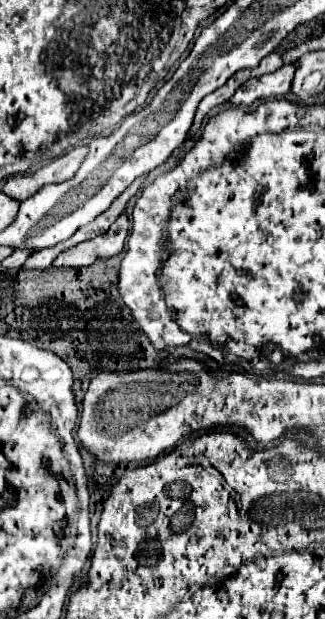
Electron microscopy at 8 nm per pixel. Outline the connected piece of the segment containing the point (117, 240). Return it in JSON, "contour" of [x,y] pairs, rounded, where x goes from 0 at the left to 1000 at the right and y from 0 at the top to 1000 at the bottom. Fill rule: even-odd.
{"contour":[[[378,342],[329,375],[200,404],[169,417],[163,430],[237,433],[237,430],[274,430],[305,417],[342,417],[378,404],[385,384],[391,384],[391,349]]]}

